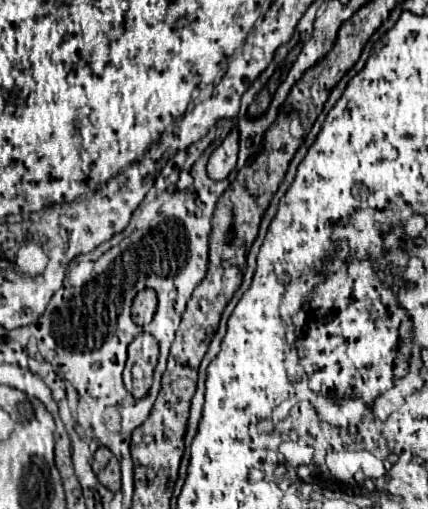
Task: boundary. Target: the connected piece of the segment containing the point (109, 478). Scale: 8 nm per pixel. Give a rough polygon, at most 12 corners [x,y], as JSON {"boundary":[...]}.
{"boundary":[[106,447],[92,457],[98,481],[120,491],[120,463]]}

